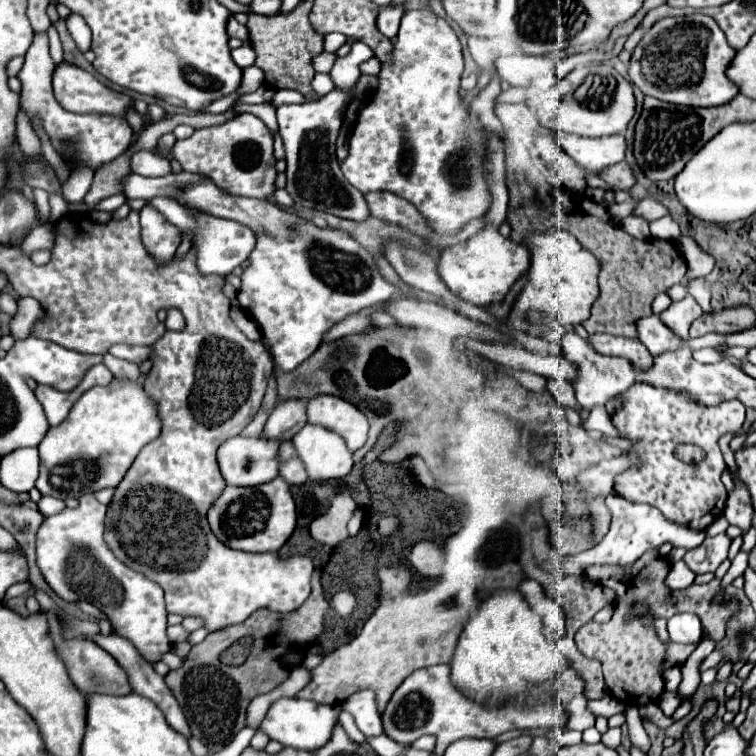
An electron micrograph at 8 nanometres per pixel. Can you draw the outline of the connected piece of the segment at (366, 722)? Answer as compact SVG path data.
M373 691L354 694L352 698L348 698L342 704L342 708L354 716L354 722L360 728L362 734L366 734L366 736L380 736L380 734L384 734L382 718L378 714L376 697Z

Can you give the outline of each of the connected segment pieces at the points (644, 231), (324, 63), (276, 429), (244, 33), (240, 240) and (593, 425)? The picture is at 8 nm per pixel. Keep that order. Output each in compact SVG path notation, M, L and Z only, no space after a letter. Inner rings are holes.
M628 216L620 222L620 228L624 232L628 232L630 236L638 238L638 240L644 240L644 238L650 238L650 230L648 230L648 222L644 218L636 218L636 216Z
M320 52L318 56L314 56L314 70L328 74L328 72L332 70L332 66L334 66L334 60L336 60L334 54L330 54L330 52Z
M278 402L264 426L262 438L288 442L300 432L304 424L306 424L306 402Z
M230 16L230 20L228 20L228 34L230 34L232 38L240 38L242 42L248 42L248 40L250 40L248 28L242 26L242 24L238 24L232 16Z
M152 198L148 204L152 208L156 208L182 234L190 236L190 244L196 254L198 272L204 276L230 274L236 266L240 266L250 256L250 252L256 246L256 232L250 226L240 224L236 220L224 220L224 218L208 216L208 214L202 214L196 210L186 210L184 206L180 206L176 200L170 200L170 198Z
M600 406L598 408L592 408L590 410L590 416L580 424L584 430L598 430L602 434L608 434L608 436L614 436L614 438L620 438L620 434L610 426L610 418L608 418L608 412Z

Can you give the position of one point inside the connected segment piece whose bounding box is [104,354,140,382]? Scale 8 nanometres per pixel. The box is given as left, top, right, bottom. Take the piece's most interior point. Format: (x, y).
(122, 370)

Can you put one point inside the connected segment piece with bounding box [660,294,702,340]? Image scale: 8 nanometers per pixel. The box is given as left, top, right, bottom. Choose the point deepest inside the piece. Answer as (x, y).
(678, 316)

